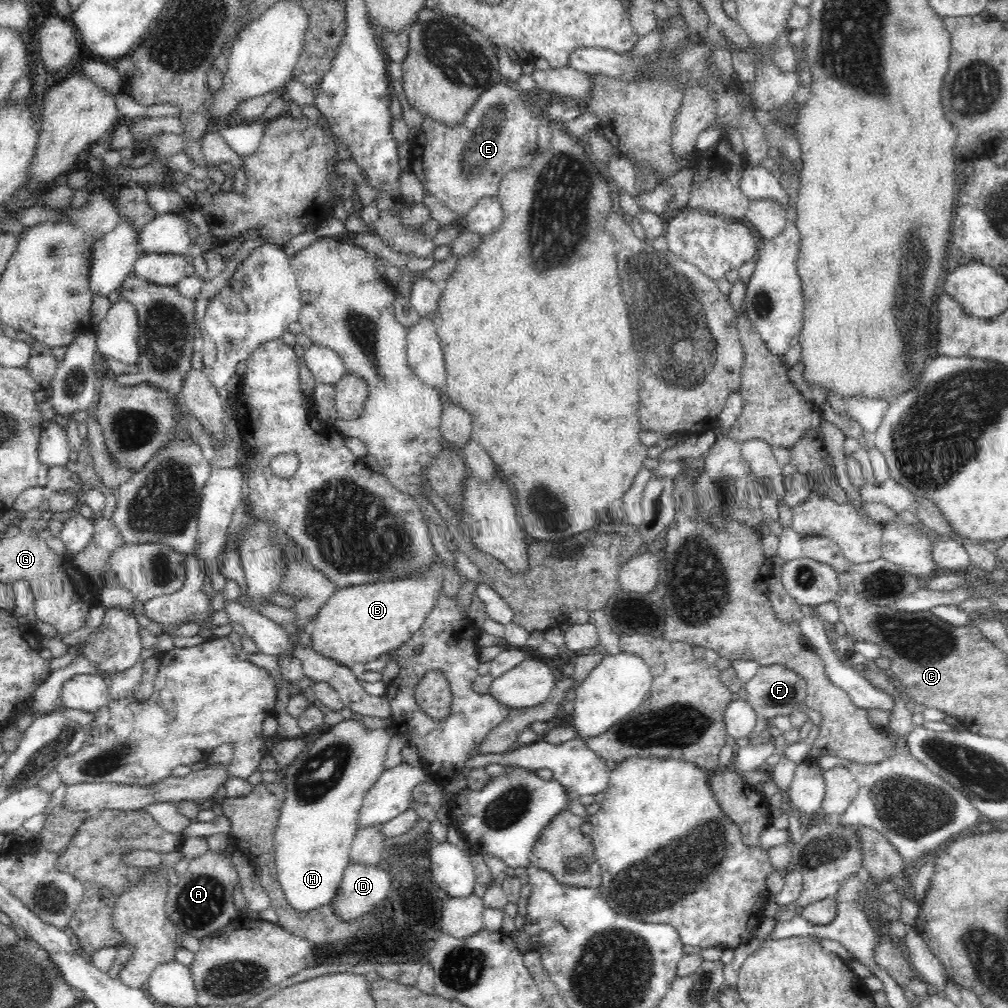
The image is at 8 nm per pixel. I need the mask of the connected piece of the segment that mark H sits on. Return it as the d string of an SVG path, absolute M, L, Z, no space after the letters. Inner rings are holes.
M358 717L344 719L280 772L286 781L286 794L275 831L275 866L287 903L299 915L325 906L335 898L344 872L351 862L349 852L359 830L356 822L364 804L364 796L386 770L386 750L394 733L391 726L367 730Z

